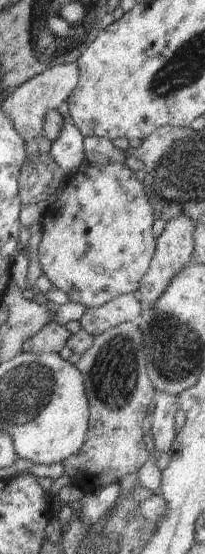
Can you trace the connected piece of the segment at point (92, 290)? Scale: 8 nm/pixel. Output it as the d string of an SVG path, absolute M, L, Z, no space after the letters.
M85 159L78 169L67 174L66 187L59 200L50 205L40 219L42 240L38 245L38 260L41 271L68 295L72 303L86 309L102 307L122 294L133 293L140 287L140 280L150 267L157 239L152 233L155 220L154 207L148 201L136 172L124 163L90 165Z

